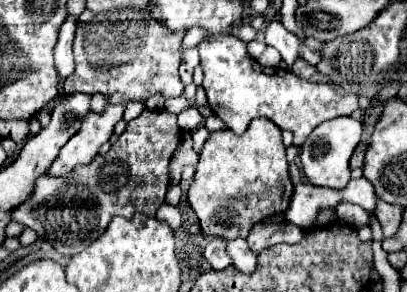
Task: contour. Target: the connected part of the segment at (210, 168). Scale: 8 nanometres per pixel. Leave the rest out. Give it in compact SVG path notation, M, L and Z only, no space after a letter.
M257 117L249 123L243 135L235 135L229 129L213 131L205 141L193 183L187 191L187 201L199 217L203 235L237 239L247 237L255 223L265 217L285 213L293 195L293 183L287 173L285 145L281 141L281 129L265 117Z

